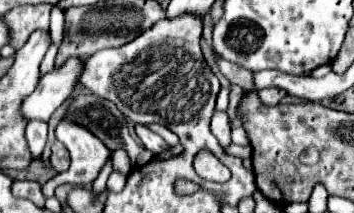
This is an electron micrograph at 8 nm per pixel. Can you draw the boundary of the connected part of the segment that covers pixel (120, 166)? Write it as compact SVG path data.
M119 148L111 154L113 169L123 175L128 175L132 170L130 159L123 148Z

